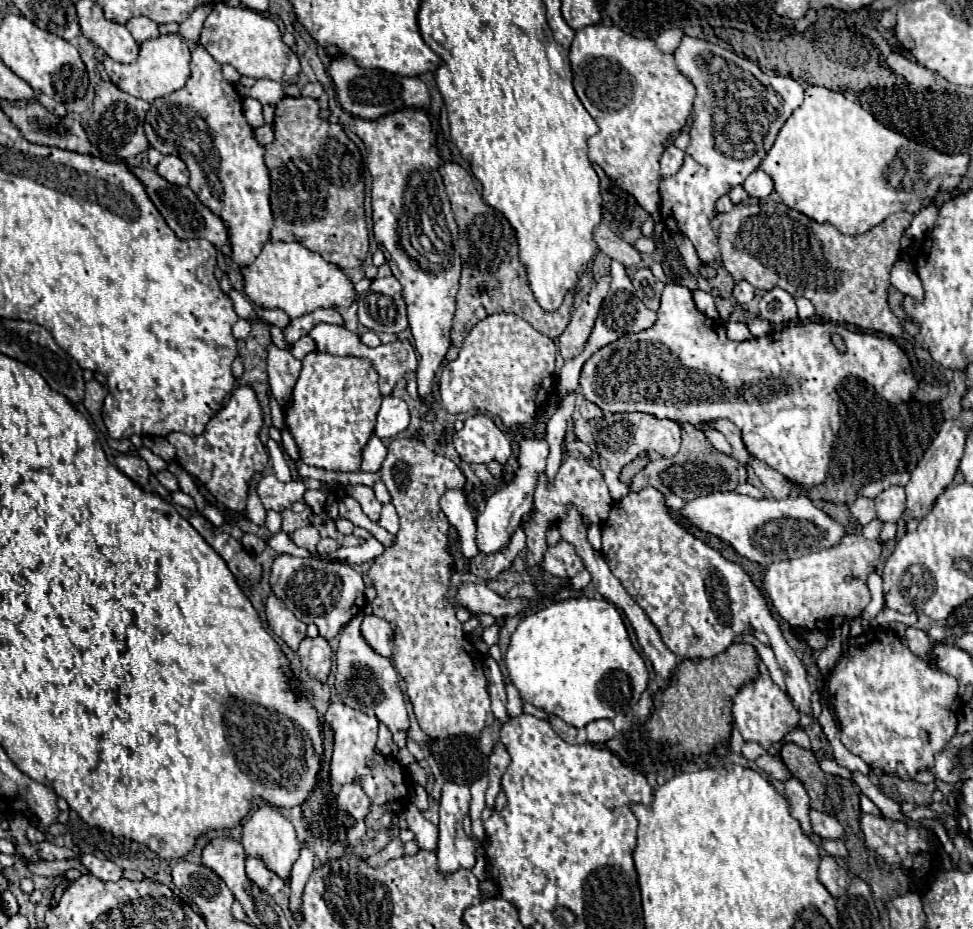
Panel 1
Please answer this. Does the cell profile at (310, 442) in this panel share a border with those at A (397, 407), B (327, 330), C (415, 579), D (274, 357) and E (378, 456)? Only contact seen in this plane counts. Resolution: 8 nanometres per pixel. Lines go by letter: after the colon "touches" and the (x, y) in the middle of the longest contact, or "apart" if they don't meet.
A: touches (376, 413)
B: touches (352, 355)
C: touches (327, 469)
D: touches (294, 385)
E: touches (362, 451)

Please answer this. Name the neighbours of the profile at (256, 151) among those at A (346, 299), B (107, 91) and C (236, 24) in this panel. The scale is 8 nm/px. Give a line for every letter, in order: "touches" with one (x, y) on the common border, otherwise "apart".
A: touches (256, 257)
B: touches (143, 126)
C: touches (208, 52)

